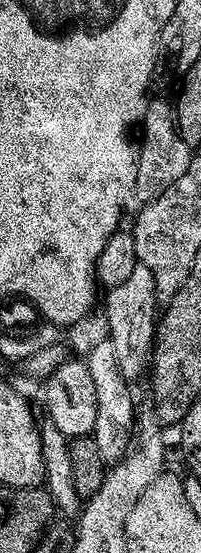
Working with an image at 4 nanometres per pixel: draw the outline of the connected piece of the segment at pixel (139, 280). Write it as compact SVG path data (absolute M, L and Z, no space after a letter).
M139 263L125 282L108 290L104 297L105 321L109 324L107 340L111 347L115 347L115 360L119 362L121 374L125 376L126 381L136 382L136 377L146 372L153 352L153 335L159 316L159 294L155 287L155 279L151 271L147 271L147 267Z

